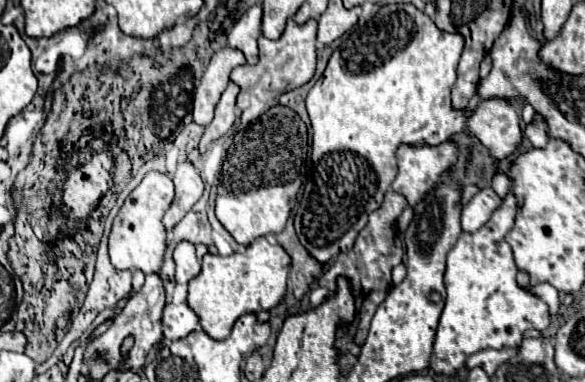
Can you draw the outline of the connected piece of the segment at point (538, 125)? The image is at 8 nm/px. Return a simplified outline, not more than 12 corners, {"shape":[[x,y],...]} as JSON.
{"shape":[[539,114],[533,124],[525,126],[525,136],[535,148],[549,140],[547,124]]}

